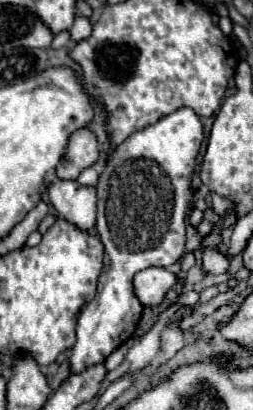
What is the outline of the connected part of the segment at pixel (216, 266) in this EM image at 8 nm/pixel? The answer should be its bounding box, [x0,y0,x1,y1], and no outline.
[201,248,231,274]

